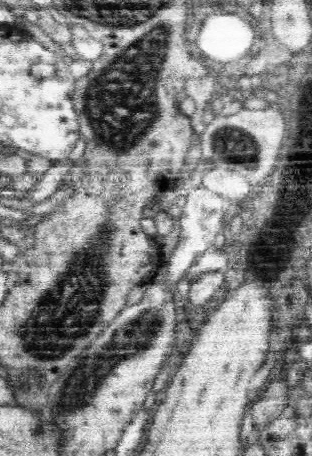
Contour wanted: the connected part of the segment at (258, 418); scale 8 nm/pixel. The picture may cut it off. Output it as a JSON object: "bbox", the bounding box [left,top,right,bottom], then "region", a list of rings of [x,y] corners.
{"bbox":[249,380,289,429],"region":[[[272,380],[264,392],[261,392],[256,402],[249,406],[254,429],[261,429],[271,421],[275,421],[278,415],[285,409],[289,397],[289,387],[286,380]]]}

